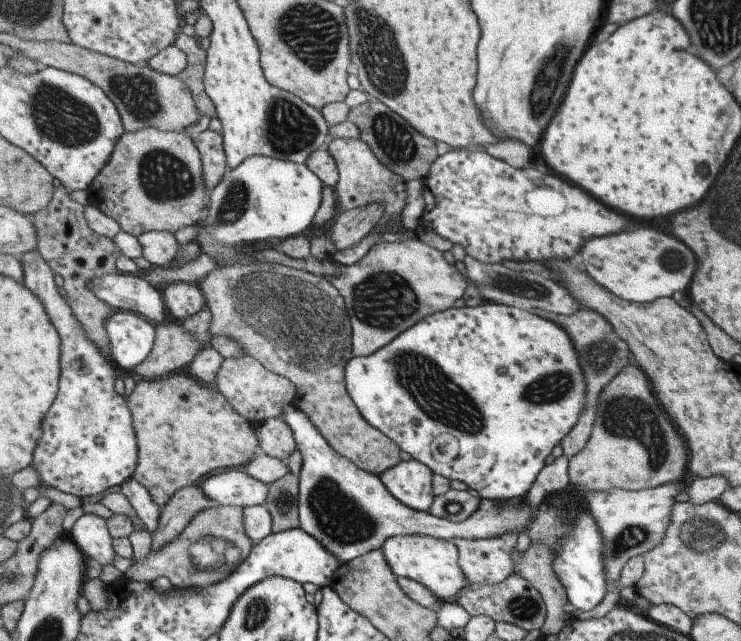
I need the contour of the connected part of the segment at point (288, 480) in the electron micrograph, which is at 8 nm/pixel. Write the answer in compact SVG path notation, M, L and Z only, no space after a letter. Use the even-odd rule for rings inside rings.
M293 472L270 484L265 505L272 514L273 533L301 526L299 495L300 478Z

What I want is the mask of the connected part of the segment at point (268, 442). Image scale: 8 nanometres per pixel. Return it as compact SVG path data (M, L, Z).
M281 417L267 419L255 430L260 452L265 455L287 461L298 448L294 430Z

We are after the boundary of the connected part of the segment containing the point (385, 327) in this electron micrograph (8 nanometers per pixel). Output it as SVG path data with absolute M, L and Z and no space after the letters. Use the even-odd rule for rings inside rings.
M414 238L406 242L381 241L356 263L340 265L341 275L331 282L346 300L355 357L372 355L424 318L451 309L467 290L462 266L449 264L443 252Z

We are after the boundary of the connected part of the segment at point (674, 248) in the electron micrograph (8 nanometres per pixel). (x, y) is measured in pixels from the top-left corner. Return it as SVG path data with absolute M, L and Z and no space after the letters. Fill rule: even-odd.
M655 228L592 238L580 254L586 272L595 282L621 298L641 304L683 290L698 266L694 252L683 241Z

